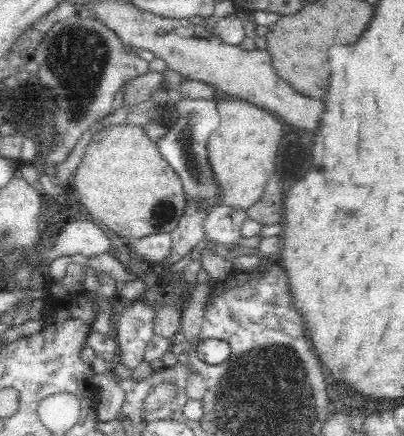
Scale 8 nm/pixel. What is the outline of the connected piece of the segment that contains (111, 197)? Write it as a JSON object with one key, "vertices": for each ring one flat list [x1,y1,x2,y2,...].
{"vertices":[[125,122,101,128,87,144,70,184,93,216,101,218,103,224,125,238,171,233,183,215,182,180,165,162,157,142,147,137,141,125]]}

